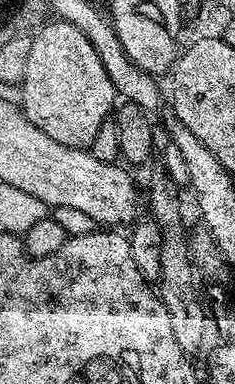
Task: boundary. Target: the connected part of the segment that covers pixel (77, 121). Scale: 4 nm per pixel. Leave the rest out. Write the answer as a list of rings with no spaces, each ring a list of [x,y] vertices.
[[[56,19],[54,23],[44,23],[40,32],[31,36],[29,67],[21,85],[21,107],[29,122],[41,134],[49,134],[53,142],[90,149],[97,130],[101,130],[116,107],[115,87],[89,38],[69,22]]]

